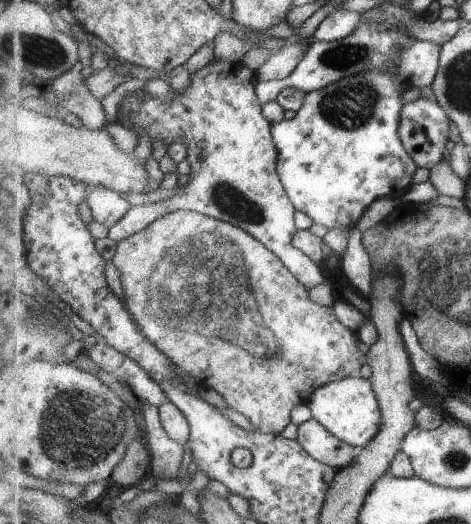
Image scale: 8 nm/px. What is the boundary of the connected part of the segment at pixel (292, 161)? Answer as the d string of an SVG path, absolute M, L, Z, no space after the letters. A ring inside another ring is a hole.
M423 40L414 41L408 47L404 47L404 53L400 55L400 63L396 63L396 71L394 73L390 73L390 71L364 71L360 75L341 79L339 82L331 83L322 89L310 92L305 96L302 107L300 107L293 118L282 120L280 123L273 125L273 136L276 142L276 149L279 152L277 170L288 192L288 197L290 197L292 203L295 203L298 211L308 215L313 223L326 227L329 232L334 231L334 229L342 229L342 227L351 228L356 226L364 212L376 199L386 196L400 198L408 191L408 187L413 184L414 174L419 167L416 165L416 161L412 159L410 153L408 153L407 148L404 147L403 139L400 137L400 115L404 105L406 105L406 102L402 99L402 93L409 87L416 87L418 90L424 89L424 87L431 87L436 79L436 75L439 74L440 65L441 49L438 47L438 44Z

